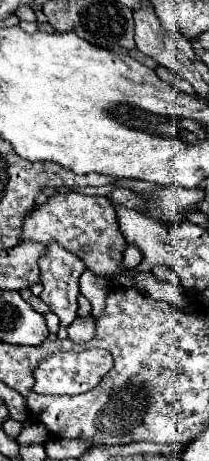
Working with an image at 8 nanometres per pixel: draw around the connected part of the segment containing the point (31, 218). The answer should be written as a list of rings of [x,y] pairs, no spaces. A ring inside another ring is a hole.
[[[58,192],[48,202],[36,204],[24,218],[20,240],[32,240],[32,242],[58,242],[68,252],[76,254],[82,262],[86,262],[86,268],[92,270],[96,276],[114,278],[118,274],[124,274],[126,270],[120,266],[122,252],[124,252],[124,236],[118,230],[116,222],[116,210],[112,210],[112,204],[108,198],[102,196],[84,196],[78,192]]]

